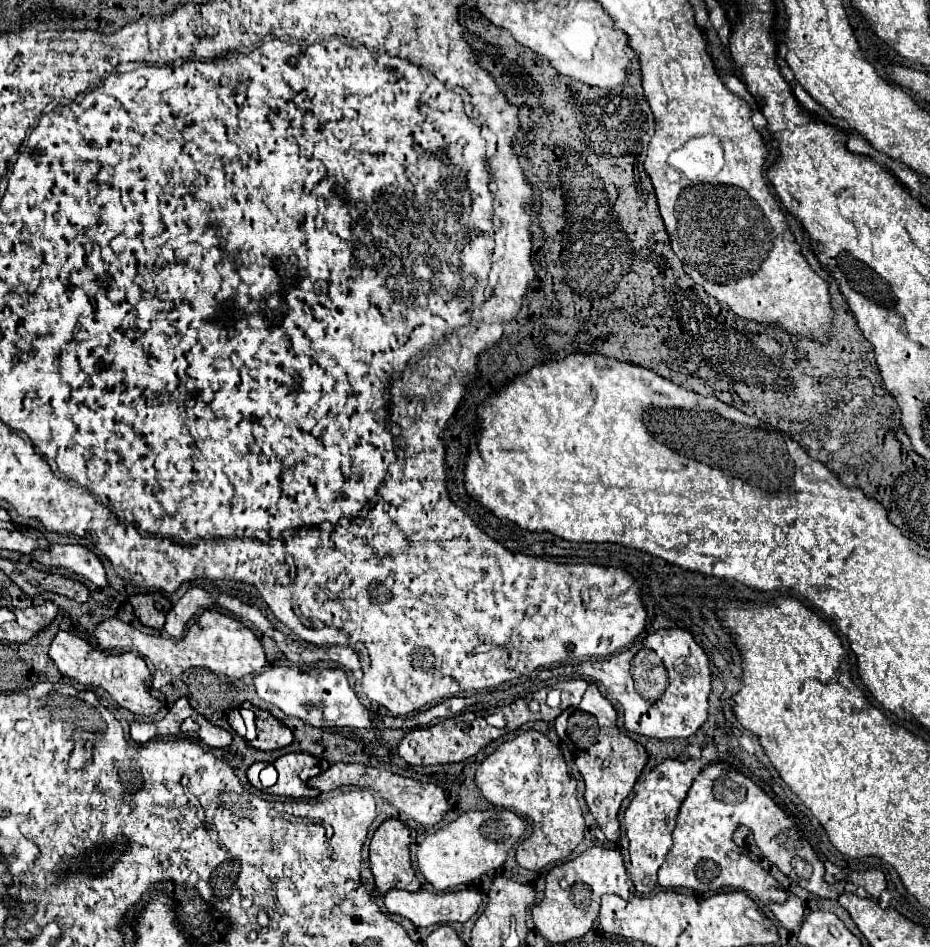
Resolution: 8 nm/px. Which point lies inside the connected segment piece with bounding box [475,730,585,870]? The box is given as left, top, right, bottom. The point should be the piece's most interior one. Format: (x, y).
(528, 774)

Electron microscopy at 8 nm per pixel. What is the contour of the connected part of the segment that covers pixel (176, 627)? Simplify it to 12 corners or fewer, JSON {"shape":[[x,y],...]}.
{"shape":[[189,588],[167,612],[165,632],[181,638],[207,608],[207,590]]}

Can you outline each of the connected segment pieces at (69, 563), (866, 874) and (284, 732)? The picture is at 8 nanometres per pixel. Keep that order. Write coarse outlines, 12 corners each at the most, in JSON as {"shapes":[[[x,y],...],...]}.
{"shapes":[[[81,544],[35,550],[45,566],[65,566],[107,586],[101,560]],[[877,868],[849,872],[847,880],[879,898],[887,888],[885,874]],[[257,716],[257,750],[291,744],[291,730],[277,718]]]}

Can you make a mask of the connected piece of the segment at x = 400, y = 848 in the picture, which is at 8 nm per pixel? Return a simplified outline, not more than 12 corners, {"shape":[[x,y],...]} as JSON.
{"shape":[[389,818],[369,844],[375,886],[415,892],[409,830]]}

